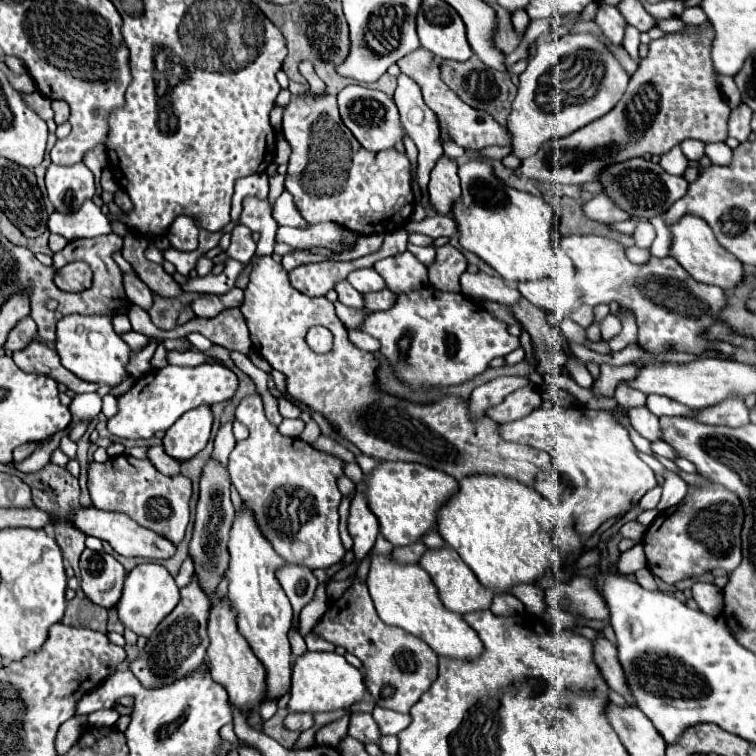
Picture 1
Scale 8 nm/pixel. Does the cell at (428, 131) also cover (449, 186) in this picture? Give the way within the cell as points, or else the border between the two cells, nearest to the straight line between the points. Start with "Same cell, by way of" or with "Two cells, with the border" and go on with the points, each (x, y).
Two cells, with the border (428, 193), (428, 184), (430, 181), (431, 171), (433, 170), (433, 167), (435, 167), (435, 163), (439, 160), (440, 154), (443, 154)

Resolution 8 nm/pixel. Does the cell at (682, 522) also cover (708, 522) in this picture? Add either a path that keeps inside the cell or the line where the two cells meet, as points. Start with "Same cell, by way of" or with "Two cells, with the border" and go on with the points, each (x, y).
Same cell, by way of (685, 519)

